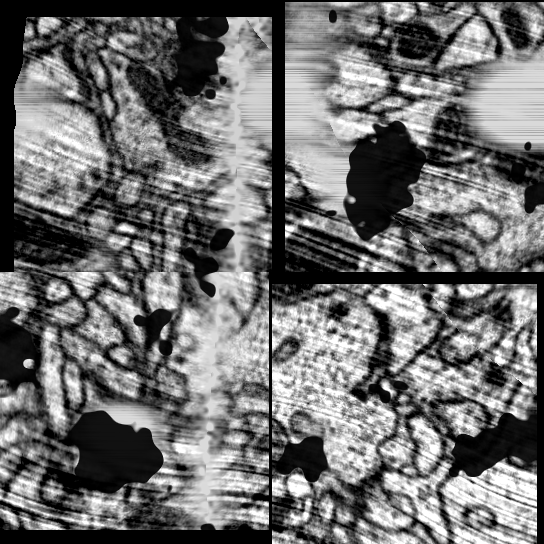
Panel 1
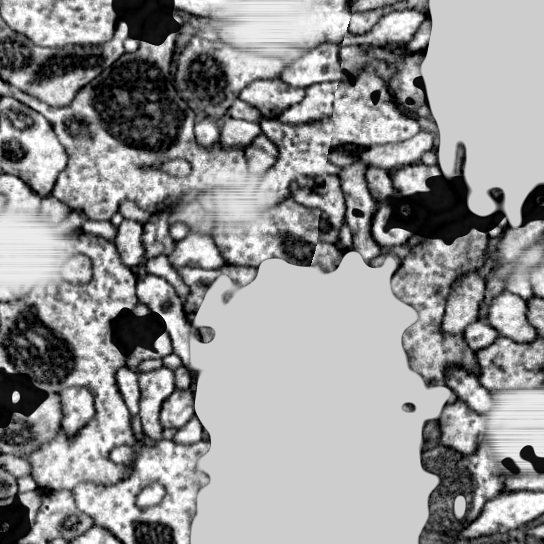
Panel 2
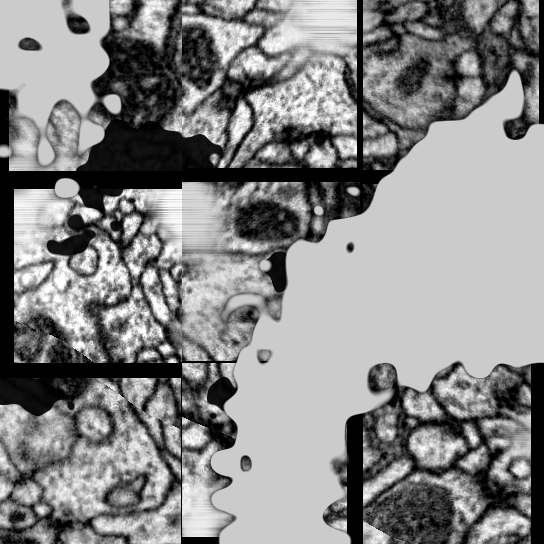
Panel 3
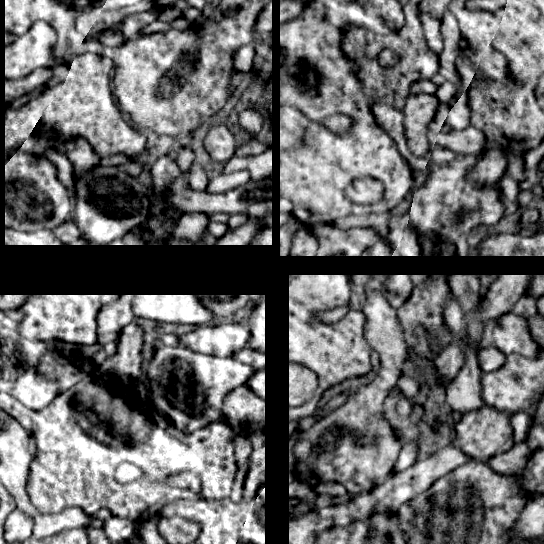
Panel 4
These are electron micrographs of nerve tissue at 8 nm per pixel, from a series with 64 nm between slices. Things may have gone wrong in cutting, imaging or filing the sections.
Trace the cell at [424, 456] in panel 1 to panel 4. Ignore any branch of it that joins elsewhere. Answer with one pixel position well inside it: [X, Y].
[420, 110]

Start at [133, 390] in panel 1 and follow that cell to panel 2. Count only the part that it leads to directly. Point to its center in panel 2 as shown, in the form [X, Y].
[506, 366]

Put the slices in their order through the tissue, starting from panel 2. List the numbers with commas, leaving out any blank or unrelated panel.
2, 3, 4, 1

